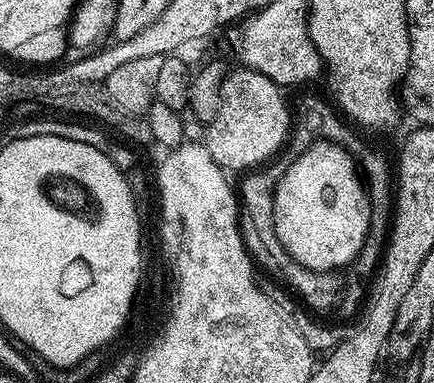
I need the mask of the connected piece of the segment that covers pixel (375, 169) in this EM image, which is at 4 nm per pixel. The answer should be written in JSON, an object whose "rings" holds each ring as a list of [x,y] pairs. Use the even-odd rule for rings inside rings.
{"rings":[[[307,95],[296,107],[294,105],[293,122],[290,124],[290,134],[287,136],[285,144],[287,156],[279,153],[270,161],[255,167],[250,173],[242,176],[244,179],[243,191],[241,187],[241,230],[247,254],[251,256],[254,266],[260,272],[268,271],[275,278],[276,284],[282,285],[292,296],[298,297],[302,306],[320,320],[347,321],[343,319],[352,318],[351,320],[354,320],[356,318],[357,312],[364,302],[365,279],[363,283],[363,275],[371,277],[376,274],[385,244],[389,239],[389,220],[393,215],[393,167],[392,164],[391,167],[387,164],[387,159],[381,152],[374,151],[365,140],[358,139],[350,131],[352,128],[341,118],[340,112],[330,102],[328,103],[319,95]],[[322,131],[327,134],[324,136],[330,142],[342,143],[344,149],[350,155],[354,155],[361,164],[361,171],[365,176],[365,186],[371,200],[371,224],[367,230],[367,240],[363,242],[363,247],[359,250],[359,258],[338,271],[314,271],[301,265],[285,249],[285,245],[281,245],[273,225],[275,190],[281,177],[287,172],[289,160],[297,158],[306,147],[313,146],[317,137],[322,136],[319,135]]]}

